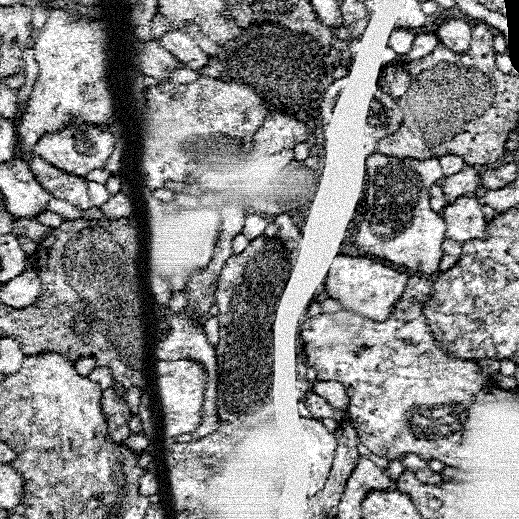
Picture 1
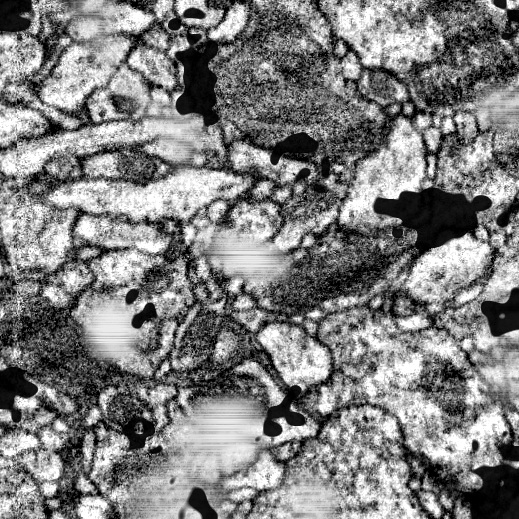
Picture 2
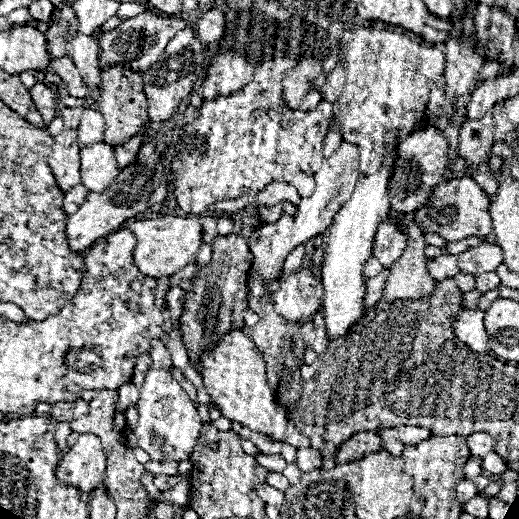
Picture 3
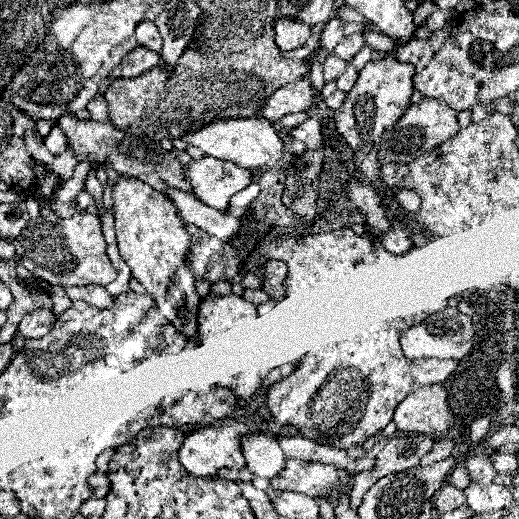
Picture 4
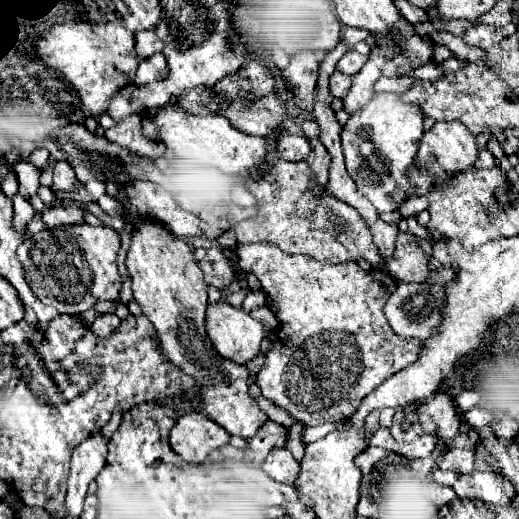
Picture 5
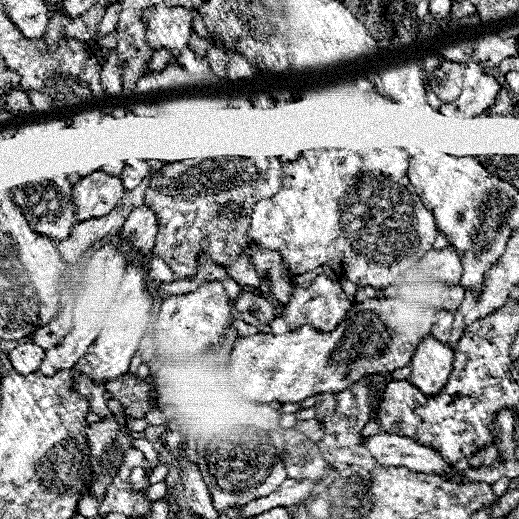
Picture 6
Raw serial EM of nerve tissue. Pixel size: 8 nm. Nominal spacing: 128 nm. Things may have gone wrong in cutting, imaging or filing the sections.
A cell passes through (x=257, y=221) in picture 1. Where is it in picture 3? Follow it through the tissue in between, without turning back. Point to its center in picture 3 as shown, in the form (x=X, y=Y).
(x=338, y=174)

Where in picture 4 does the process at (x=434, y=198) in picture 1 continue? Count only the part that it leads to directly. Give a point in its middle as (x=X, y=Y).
(x=295, y=447)

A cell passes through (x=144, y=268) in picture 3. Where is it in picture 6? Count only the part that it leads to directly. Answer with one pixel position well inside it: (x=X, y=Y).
(x=323, y=305)

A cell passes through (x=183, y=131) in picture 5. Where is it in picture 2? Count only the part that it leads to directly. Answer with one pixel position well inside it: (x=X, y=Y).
(x=177, y=197)

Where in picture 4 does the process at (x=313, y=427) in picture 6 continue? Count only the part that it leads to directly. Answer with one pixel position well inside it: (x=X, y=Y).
(x=95, y=296)

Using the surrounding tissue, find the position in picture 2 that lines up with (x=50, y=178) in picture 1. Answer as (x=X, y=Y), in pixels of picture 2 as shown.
(x=142, y=62)

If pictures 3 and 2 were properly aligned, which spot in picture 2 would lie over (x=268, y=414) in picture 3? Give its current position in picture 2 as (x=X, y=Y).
(x=391, y=179)

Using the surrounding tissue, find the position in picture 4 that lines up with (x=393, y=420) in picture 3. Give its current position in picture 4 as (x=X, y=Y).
(x=174, y=54)

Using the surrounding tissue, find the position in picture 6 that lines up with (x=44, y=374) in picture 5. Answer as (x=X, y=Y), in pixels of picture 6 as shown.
(x=344, y=498)

